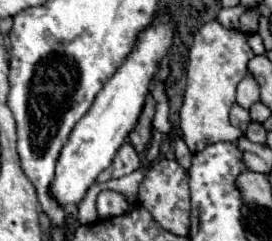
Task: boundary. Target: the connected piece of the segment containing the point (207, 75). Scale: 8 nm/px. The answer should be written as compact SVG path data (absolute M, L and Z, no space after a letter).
M209 21L205 23L199 33L195 35L193 47L189 49L189 67L187 67L187 91L185 91L185 101L181 107L181 131L187 147L191 151L203 151L207 145L215 141L239 141L245 137L245 133L229 123L229 109L235 103L235 85L245 77L247 73L247 63L255 57L247 43L247 33L237 31L237 29L227 29L219 21Z

